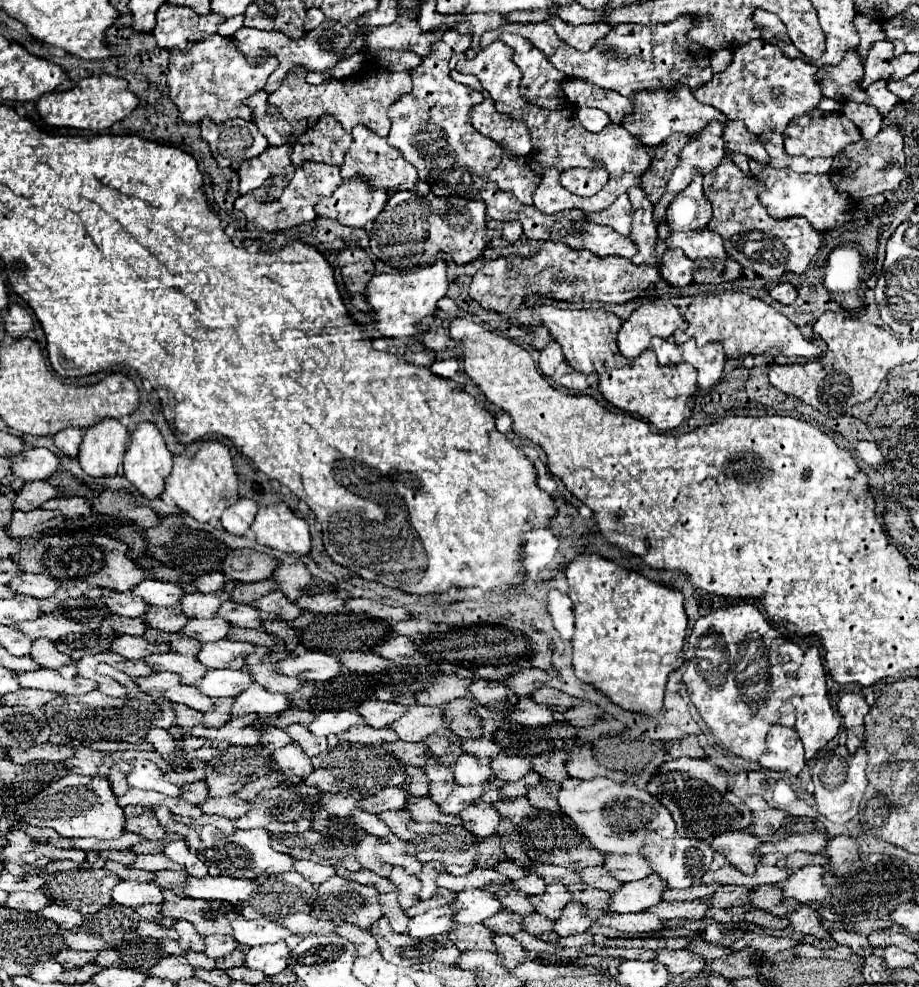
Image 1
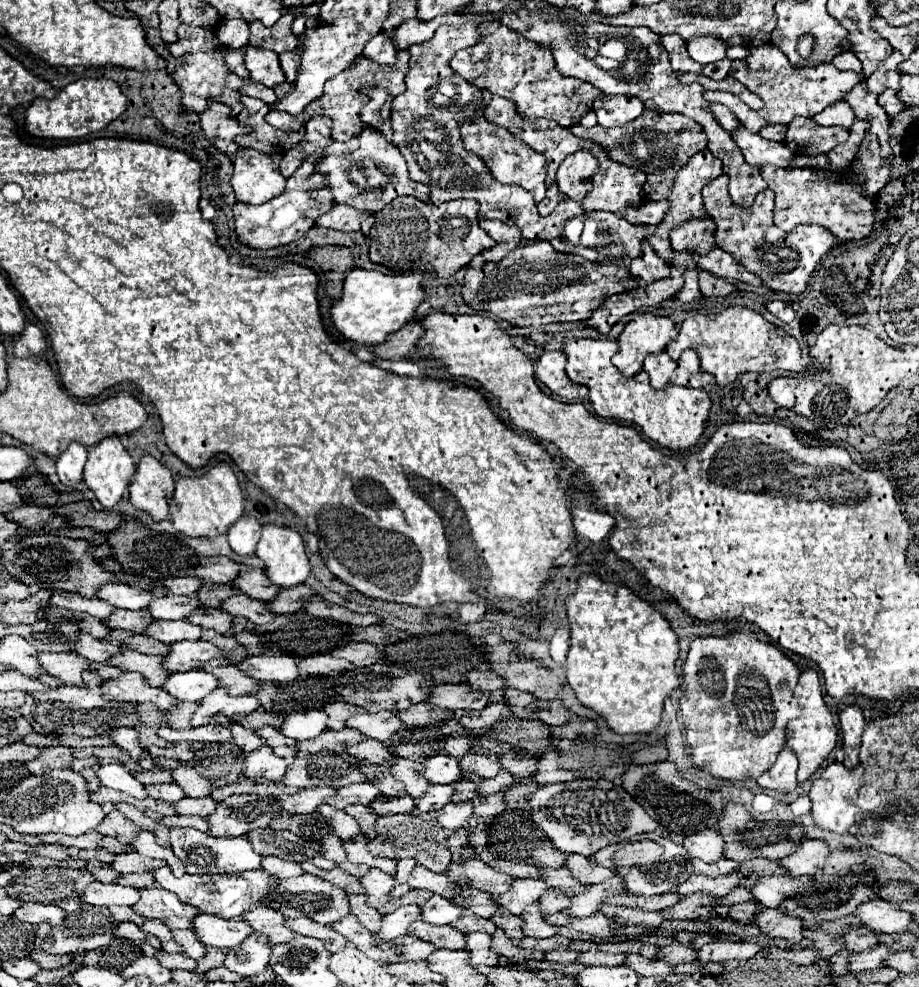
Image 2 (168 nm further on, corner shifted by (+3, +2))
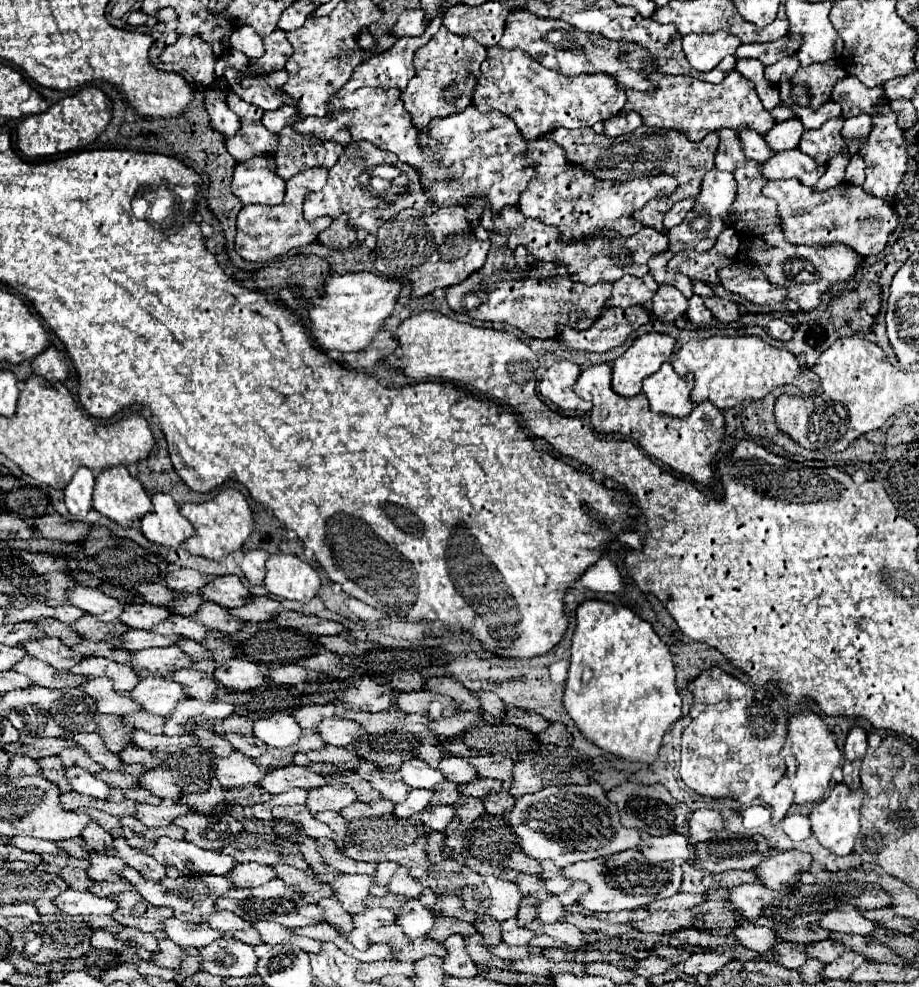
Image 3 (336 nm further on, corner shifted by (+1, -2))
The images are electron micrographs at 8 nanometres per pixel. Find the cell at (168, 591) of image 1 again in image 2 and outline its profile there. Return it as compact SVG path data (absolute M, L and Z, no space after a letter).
M107 582L99 588L99 592L95 594L95 598L115 606L115 608L123 608L123 610L141 610L151 602L151 594L141 590L141 588L133 588L127 584L117 584L117 582Z

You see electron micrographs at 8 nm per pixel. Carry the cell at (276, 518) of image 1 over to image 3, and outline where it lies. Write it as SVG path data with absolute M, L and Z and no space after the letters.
M271 554L265 568L267 568L267 574L265 574L263 584L277 598L307 602L317 594L317 590L321 586L321 580L319 580L319 574L315 572L315 568L309 562L301 560L297 554Z

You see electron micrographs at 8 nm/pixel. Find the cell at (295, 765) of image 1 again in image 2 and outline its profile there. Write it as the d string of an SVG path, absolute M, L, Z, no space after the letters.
M259 746L257 750L253 750L245 756L241 774L245 778L263 776L263 778L269 778L273 782L279 782L283 778L285 770L287 770L287 764L283 758L275 756L269 746Z

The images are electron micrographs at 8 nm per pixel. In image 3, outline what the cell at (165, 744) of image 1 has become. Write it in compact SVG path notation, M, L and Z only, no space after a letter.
M83 732L83 734L75 734L71 736L95 762L103 764L105 770L121 770L123 762L119 758L119 754L113 754L107 746L105 740L99 732Z

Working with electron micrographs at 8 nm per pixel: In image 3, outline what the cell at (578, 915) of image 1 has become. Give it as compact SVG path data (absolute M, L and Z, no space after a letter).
M517 918L505 920L501 924L501 928L503 928L503 942L507 942L511 946L525 946L525 944L529 944L535 938L535 932L519 926Z

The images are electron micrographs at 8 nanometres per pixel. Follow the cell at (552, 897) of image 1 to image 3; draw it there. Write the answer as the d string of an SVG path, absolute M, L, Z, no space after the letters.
M487 876L483 882L487 890L479 894L467 892L463 896L465 900L463 906L475 914L489 914L499 922L513 918L519 910L519 902L525 898L519 886L515 882L507 882L495 876Z

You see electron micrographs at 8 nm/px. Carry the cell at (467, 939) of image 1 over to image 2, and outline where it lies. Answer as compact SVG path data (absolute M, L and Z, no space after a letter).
M423 920L411 924L409 934L415 938L421 938L425 942L431 942L437 948L449 948L449 950L459 950L465 946L465 934L451 926L431 926Z

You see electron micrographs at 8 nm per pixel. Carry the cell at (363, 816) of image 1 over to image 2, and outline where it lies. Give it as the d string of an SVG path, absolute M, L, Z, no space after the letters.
M321 804L317 808L317 812L325 818L325 822L329 822L329 826L333 828L333 832L339 834L341 840L349 840L349 836L357 836L361 832L357 820L349 818L343 810L335 810L335 808L327 806L327 804Z

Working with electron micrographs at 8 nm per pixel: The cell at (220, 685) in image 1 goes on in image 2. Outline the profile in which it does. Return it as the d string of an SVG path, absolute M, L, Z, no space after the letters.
M191 670L191 672L173 672L165 682L163 690L181 702L199 702L203 696L211 694L219 686L213 674Z

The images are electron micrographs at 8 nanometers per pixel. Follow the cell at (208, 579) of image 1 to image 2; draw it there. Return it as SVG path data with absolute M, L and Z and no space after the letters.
M167 578L165 580L165 588L171 592L171 594L185 594L185 596L191 596L199 590L201 586L201 580L197 578Z

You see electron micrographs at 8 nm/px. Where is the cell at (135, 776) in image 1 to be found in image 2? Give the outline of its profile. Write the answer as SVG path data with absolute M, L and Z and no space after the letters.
M101 758L99 766L95 768L95 776L97 776L99 784L105 786L105 788L127 792L135 798L145 798L147 796L145 786L141 782L137 782L131 776L131 772L113 758Z

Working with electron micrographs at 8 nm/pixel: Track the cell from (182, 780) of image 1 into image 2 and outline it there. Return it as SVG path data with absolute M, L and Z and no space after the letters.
M133 770L131 772L138 781L142 784L152 784L152 783L169 783L172 782L172 776L170 771L163 771L163 770Z

